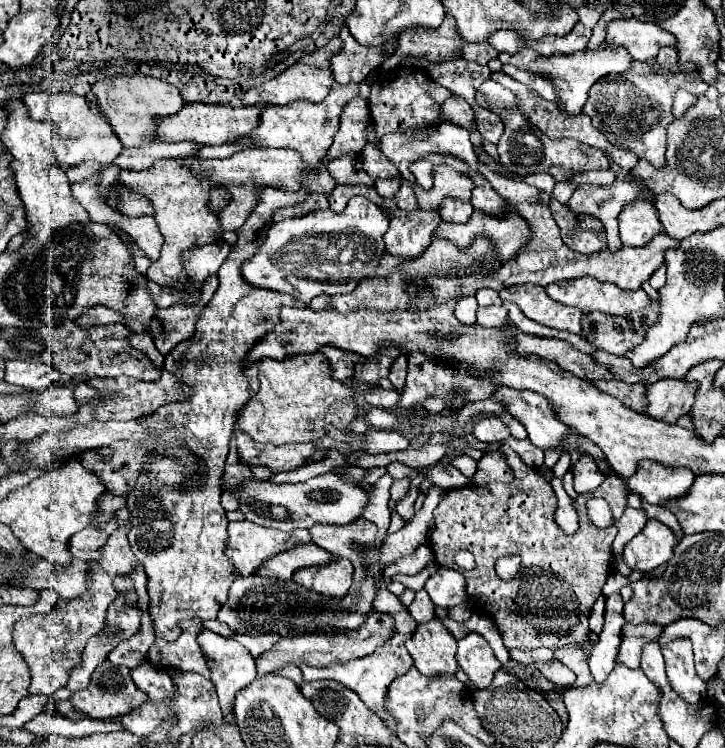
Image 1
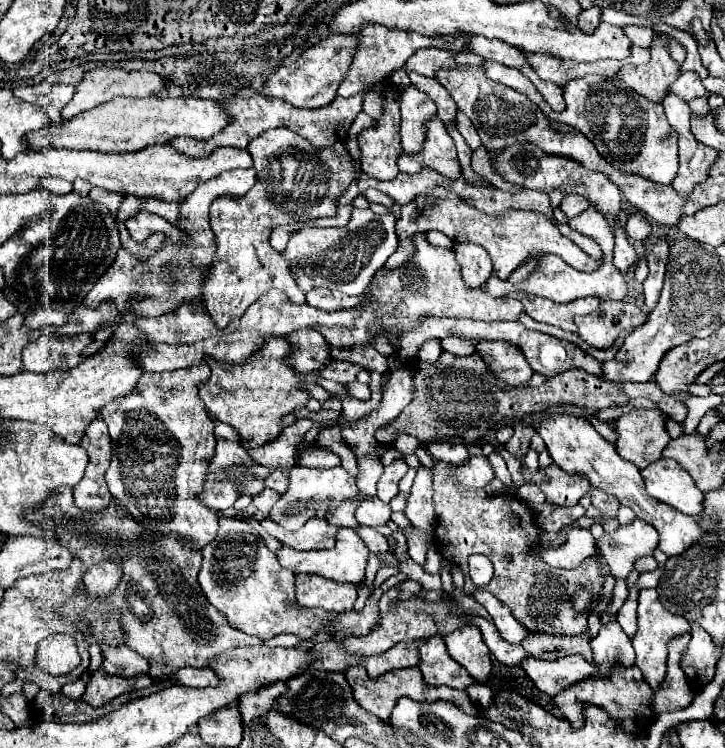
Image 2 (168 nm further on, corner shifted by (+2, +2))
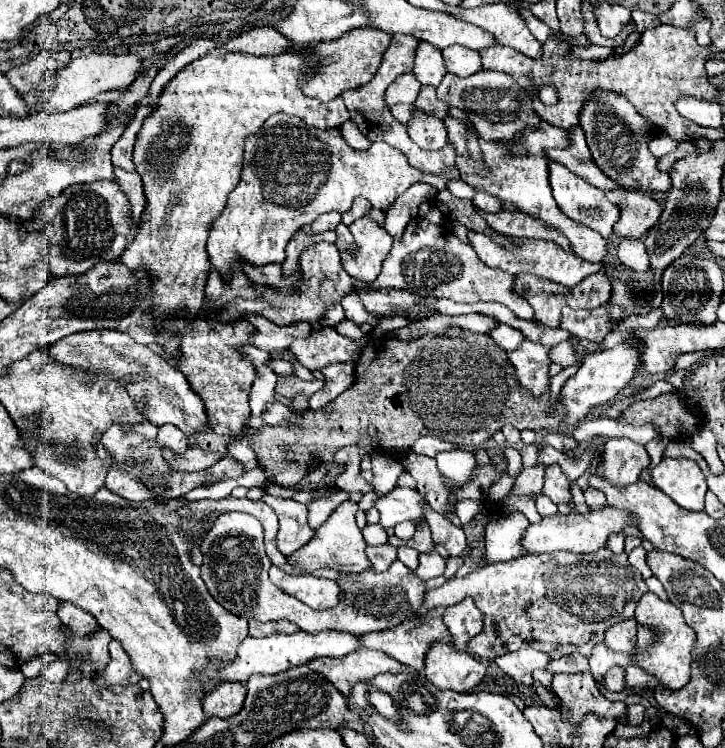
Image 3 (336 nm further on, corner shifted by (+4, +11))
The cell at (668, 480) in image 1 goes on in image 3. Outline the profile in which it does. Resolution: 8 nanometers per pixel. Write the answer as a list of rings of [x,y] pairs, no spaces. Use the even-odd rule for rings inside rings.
[[[663,458],[653,468],[653,484],[685,510],[703,510],[705,476],[695,460]]]

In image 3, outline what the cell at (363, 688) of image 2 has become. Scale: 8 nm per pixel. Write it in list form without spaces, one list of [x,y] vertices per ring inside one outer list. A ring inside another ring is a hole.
[[[359,648],[357,652],[351,652],[343,658],[321,658],[307,664],[313,672],[319,672],[345,696],[349,696],[353,684],[371,680],[381,672],[407,672],[407,668],[403,664],[397,664],[397,660],[369,648]]]

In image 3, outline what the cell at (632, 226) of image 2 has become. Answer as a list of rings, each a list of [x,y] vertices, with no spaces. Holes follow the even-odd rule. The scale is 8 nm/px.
[[[611,190],[607,198],[619,206],[619,222],[613,228],[613,234],[619,238],[641,238],[653,228],[661,216],[661,204],[649,198],[643,192],[627,192],[627,190]]]

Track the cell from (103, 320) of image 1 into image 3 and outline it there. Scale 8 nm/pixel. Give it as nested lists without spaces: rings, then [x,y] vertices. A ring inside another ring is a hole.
[[[115,168],[115,178],[119,180],[119,186],[121,190],[127,192],[129,196],[129,202],[131,202],[131,216],[135,220],[135,230],[139,230],[139,218],[141,218],[141,212],[145,210],[147,206],[147,200],[145,200],[145,194],[143,194],[143,182],[139,178],[137,172],[125,172],[121,168]]]

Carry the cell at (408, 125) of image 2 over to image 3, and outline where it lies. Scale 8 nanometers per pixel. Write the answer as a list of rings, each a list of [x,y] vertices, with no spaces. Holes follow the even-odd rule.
[[[415,110],[415,118],[407,128],[411,140],[423,150],[441,150],[445,146],[445,128],[439,118]]]

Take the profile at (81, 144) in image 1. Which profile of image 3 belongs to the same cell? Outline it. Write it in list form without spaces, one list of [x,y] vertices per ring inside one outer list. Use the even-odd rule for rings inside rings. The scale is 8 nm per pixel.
[[[41,52],[35,58],[27,60],[25,64],[11,68],[7,72],[7,78],[17,90],[27,92],[33,86],[37,86],[41,82],[41,78],[45,78],[51,84],[55,70],[57,70],[57,62],[49,56],[49,52]]]

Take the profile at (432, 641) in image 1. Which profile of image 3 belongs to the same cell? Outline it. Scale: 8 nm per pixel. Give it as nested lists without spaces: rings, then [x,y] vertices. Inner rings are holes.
[[[433,644],[425,658],[425,676],[437,690],[471,692],[485,678],[485,666],[467,652],[447,648],[447,644]]]

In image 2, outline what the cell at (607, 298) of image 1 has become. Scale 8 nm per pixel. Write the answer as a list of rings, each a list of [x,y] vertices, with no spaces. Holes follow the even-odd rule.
[[[605,253],[605,263],[591,273],[583,273],[573,269],[571,265],[567,265],[561,257],[555,255],[545,255],[537,267],[537,271],[523,283],[519,285],[511,285],[507,281],[499,281],[495,275],[489,277],[483,285],[483,289],[487,289],[487,293],[491,293],[491,297],[503,297],[511,291],[523,289],[527,293],[551,299],[555,303],[571,303],[575,299],[583,299],[583,297],[599,297],[599,299],[613,299],[613,301],[623,301],[627,297],[627,283],[623,279],[623,275],[619,273],[619,269],[615,269],[613,261],[611,261],[611,253]]]

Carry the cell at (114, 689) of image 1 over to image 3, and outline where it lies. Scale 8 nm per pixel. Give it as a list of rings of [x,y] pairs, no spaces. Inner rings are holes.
[[[111,640],[109,652],[111,652],[111,662],[109,662],[107,670],[97,678],[97,684],[105,684],[105,686],[137,684],[141,680],[141,676],[133,670],[131,660],[129,660],[127,652],[121,648],[119,640]]]

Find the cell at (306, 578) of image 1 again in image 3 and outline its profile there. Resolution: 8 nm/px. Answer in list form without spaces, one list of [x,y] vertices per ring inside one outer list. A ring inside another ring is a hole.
[[[271,566],[269,568],[269,578],[275,586],[285,590],[287,594],[295,596],[303,604],[315,608],[315,610],[325,610],[333,608],[339,602],[339,586],[335,580],[327,578],[315,578],[311,574],[301,574],[301,576],[289,576],[283,570]]]

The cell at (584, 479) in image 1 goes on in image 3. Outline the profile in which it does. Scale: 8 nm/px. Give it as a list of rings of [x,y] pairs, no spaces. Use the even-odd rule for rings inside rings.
[[[557,464],[547,466],[547,470],[545,470],[545,484],[543,484],[541,494],[549,496],[559,506],[561,512],[571,512],[567,508],[567,502],[571,500],[569,478],[563,474],[563,470]]]

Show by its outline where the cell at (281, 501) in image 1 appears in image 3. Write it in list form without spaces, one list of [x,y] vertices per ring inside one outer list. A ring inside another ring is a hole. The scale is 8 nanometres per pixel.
[[[395,488],[385,494],[375,508],[381,512],[381,526],[393,528],[395,524],[405,520],[423,520],[427,512],[427,500],[417,490]]]

